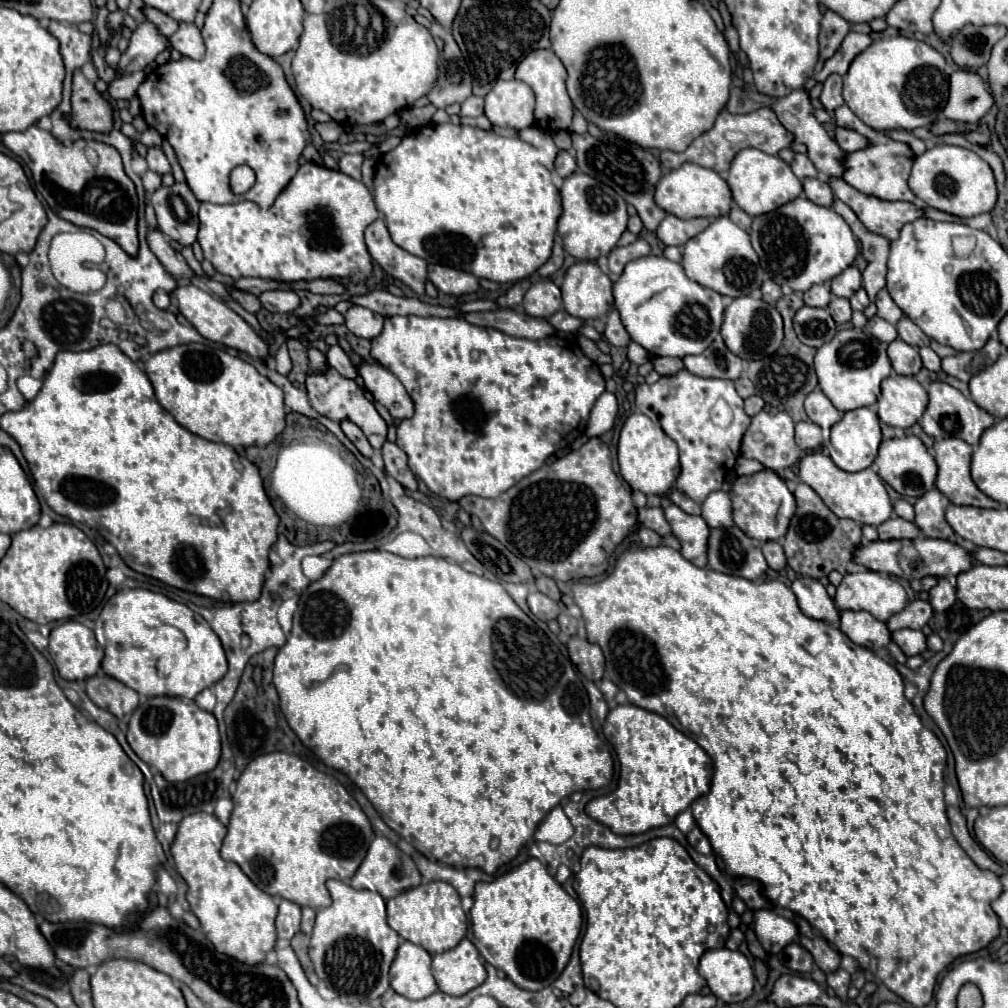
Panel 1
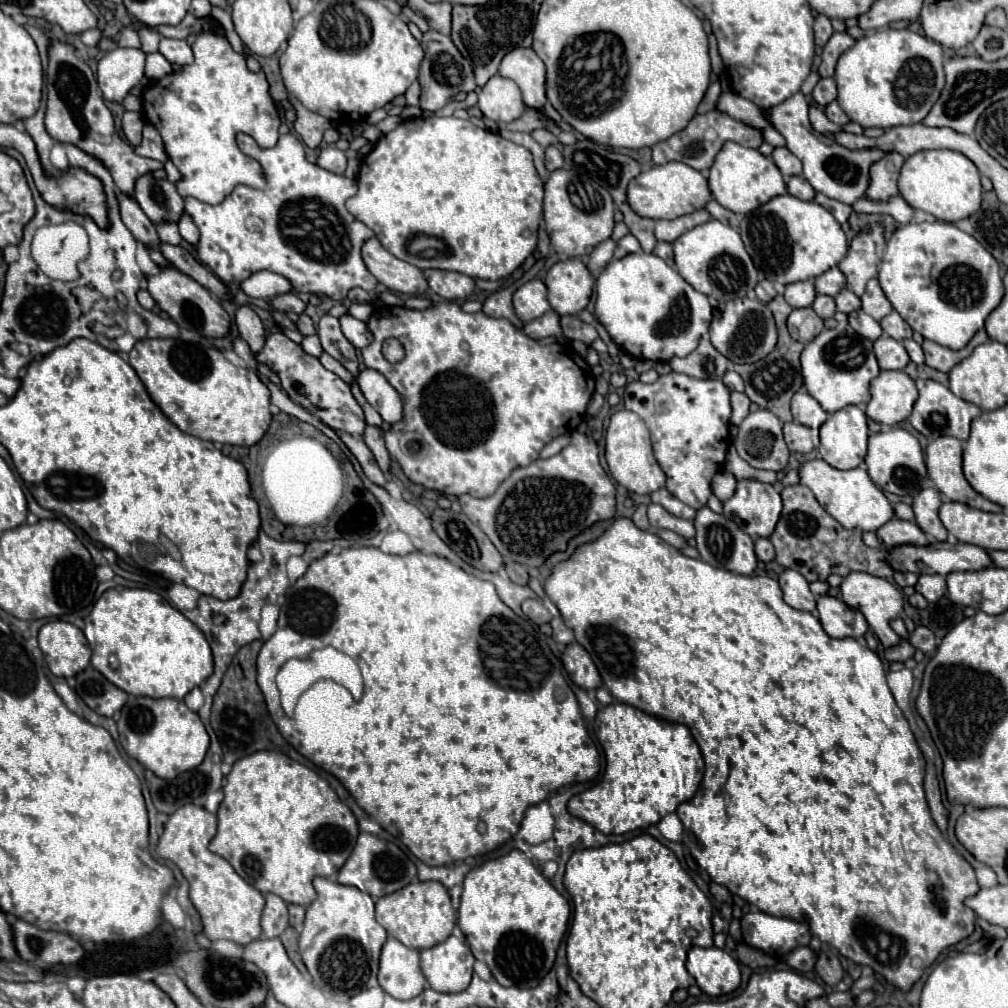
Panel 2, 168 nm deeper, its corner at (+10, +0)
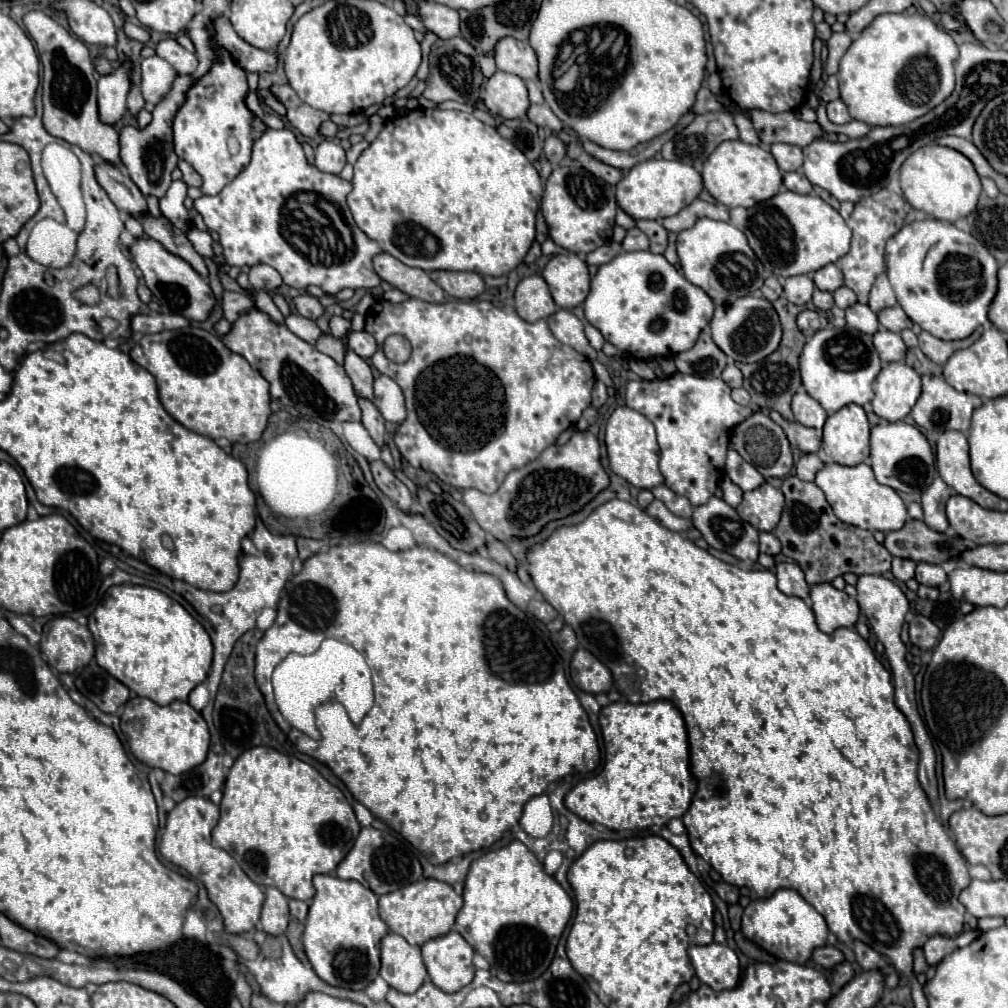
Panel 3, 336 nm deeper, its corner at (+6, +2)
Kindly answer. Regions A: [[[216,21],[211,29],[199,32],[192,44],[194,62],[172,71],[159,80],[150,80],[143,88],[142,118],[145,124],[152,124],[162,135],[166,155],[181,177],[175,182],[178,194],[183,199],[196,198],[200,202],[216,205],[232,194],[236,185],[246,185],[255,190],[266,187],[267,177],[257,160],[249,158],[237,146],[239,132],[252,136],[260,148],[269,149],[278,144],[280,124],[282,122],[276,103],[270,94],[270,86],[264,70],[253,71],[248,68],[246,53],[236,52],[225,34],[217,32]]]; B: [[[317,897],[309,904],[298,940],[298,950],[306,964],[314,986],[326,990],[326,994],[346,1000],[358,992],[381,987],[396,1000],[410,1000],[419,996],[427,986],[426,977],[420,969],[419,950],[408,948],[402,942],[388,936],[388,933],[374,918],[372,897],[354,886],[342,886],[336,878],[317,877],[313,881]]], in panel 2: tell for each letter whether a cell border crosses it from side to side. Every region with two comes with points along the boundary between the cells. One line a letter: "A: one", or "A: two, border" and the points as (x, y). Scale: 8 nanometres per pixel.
A: one
B: two, border (389, 937), (381, 948), (378, 958), (376, 978), (379, 986)

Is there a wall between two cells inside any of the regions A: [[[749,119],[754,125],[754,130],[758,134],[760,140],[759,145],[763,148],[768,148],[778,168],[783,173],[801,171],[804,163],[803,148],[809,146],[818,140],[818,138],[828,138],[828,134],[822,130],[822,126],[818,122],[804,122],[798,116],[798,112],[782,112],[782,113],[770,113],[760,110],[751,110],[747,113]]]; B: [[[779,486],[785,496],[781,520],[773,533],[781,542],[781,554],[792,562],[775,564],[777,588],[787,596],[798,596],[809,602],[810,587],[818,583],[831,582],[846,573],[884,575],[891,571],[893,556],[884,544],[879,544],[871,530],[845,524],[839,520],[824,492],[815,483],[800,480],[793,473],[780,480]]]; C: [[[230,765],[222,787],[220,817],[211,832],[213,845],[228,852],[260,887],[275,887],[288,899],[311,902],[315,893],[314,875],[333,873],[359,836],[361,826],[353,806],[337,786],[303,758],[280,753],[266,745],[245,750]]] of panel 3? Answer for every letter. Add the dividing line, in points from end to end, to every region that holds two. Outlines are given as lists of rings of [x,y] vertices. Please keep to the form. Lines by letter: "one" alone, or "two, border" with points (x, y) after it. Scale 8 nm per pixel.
A: two, border (769, 148), (776, 142), (792, 143), (802, 148)
B: two, border (792, 561), (797, 564), (803, 573), (805, 581), (811, 586)
C: one

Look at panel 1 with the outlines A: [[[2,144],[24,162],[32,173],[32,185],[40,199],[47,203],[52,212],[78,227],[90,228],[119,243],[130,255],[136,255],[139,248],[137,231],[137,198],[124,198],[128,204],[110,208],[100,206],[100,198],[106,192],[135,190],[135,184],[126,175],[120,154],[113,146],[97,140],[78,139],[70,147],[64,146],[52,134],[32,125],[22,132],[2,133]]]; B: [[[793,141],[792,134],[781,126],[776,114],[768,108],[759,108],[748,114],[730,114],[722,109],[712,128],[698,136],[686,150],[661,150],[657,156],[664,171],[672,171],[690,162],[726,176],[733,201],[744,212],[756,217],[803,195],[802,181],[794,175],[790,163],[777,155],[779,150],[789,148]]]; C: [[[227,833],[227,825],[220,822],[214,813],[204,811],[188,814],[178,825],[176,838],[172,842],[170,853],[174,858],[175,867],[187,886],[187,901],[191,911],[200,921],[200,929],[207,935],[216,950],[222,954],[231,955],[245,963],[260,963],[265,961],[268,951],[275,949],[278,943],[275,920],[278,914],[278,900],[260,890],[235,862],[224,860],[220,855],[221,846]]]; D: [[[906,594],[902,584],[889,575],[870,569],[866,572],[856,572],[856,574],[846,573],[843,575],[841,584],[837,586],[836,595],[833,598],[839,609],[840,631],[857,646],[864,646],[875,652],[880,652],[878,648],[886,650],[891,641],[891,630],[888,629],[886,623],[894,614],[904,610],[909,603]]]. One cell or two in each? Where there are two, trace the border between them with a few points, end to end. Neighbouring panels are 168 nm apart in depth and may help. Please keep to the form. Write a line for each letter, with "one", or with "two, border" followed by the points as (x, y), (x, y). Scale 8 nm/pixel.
A: one
B: two, border (776, 155), (767, 153), (757, 147), (744, 147), (731, 160), (725, 173), (726, 175)
C: one
D: two, border (839, 611), (842, 609), (865, 610), (885, 623)

